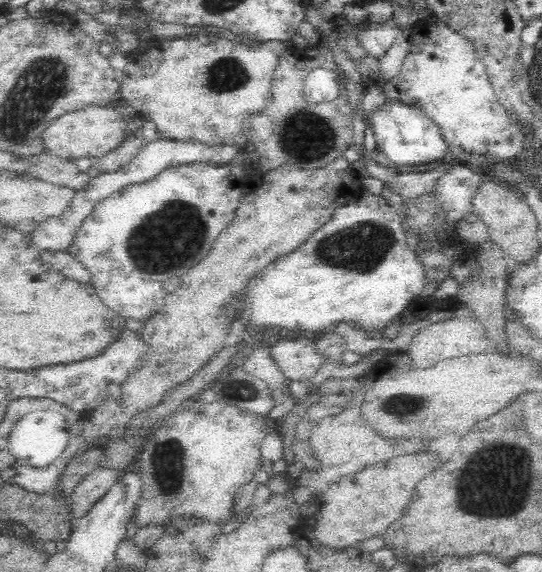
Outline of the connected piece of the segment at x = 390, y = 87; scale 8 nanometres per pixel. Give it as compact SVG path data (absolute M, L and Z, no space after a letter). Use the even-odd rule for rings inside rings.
M440 20L419 21L413 27L411 46L401 63L399 74L384 82L378 82L384 98L401 99L407 105L420 109L427 118L435 122L442 139L453 153L477 152L485 156L485 160L492 162L515 162L523 148L522 136L499 105L479 51L474 50L473 44L467 38L460 36Z

